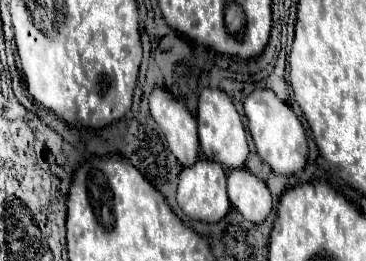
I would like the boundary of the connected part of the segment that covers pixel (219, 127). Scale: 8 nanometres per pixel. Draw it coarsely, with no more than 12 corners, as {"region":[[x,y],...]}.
{"region":[[203,89],[197,107],[205,159],[241,169],[247,139],[233,101]]}

